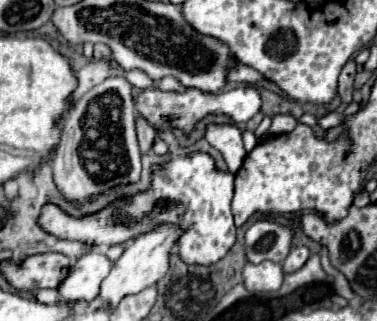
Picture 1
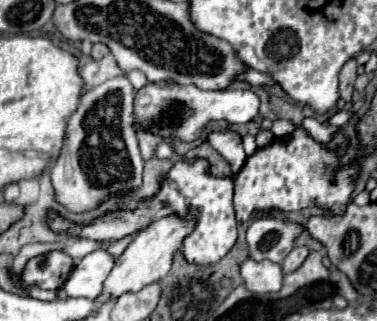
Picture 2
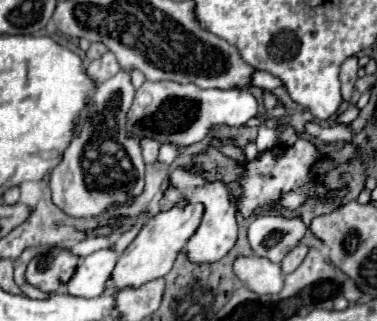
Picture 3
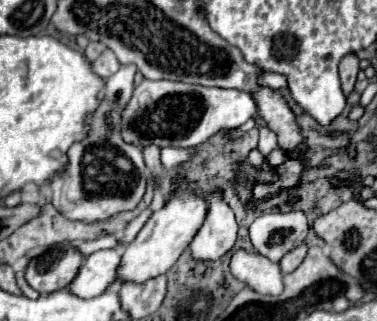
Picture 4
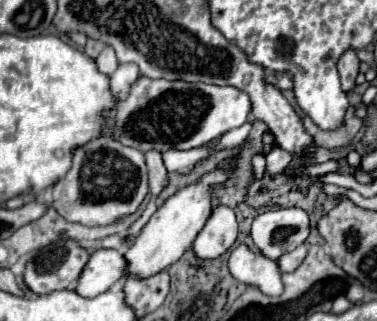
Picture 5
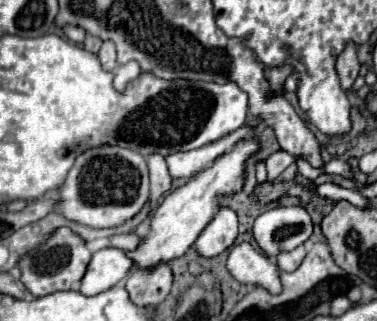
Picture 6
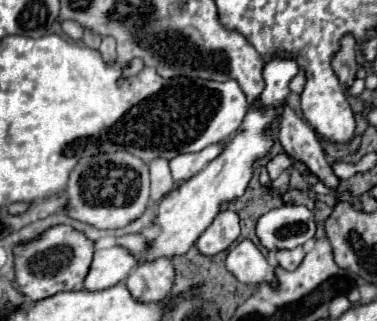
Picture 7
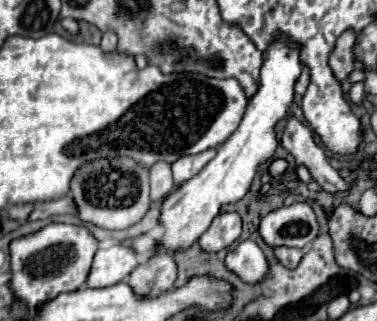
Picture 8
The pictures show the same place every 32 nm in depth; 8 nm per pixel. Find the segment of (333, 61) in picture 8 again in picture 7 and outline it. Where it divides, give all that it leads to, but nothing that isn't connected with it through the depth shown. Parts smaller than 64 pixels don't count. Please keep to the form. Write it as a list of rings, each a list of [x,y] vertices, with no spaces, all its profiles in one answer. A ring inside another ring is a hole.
[[[352,36],[342,40],[340,50],[334,54],[332,68],[342,84],[342,88],[350,88],[352,82],[356,80],[358,72],[358,62],[356,62],[356,40]]]

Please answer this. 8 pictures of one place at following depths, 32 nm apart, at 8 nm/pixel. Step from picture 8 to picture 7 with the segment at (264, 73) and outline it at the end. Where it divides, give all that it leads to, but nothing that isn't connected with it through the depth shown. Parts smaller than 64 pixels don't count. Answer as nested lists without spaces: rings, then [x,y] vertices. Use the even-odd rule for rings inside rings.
[[[274,58],[272,62],[268,62],[264,66],[266,88],[264,88],[262,96],[258,98],[256,106],[252,110],[248,110],[248,114],[246,114],[246,118],[240,126],[240,134],[234,136],[234,140],[224,148],[224,152],[216,160],[212,160],[204,170],[200,170],[190,180],[186,180],[182,186],[178,186],[170,194],[166,194],[162,198],[162,202],[158,204],[154,226],[160,232],[158,232],[156,238],[152,238],[146,244],[146,250],[140,256],[142,262],[158,260],[160,256],[174,258],[174,256],[186,254],[188,248],[198,240],[198,236],[210,226],[210,222],[214,220],[214,216],[220,210],[220,204],[230,202],[230,200],[244,194],[244,190],[246,190],[246,186],[252,178],[254,160],[264,156],[266,150],[272,146],[272,142],[266,140],[264,130],[278,116],[278,112],[282,110],[282,104],[286,104],[286,98],[288,98],[288,92],[290,92],[288,82],[296,72],[298,72],[296,62],[284,60],[284,58]]]

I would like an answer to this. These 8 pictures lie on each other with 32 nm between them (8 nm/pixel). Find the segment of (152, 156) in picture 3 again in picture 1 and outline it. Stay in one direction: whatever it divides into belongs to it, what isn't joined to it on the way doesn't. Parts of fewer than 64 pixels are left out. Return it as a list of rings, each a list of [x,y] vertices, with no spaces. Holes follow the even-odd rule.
[[[136,116],[136,130],[138,130],[138,142],[140,142],[140,148],[142,152],[148,152],[152,142],[158,138],[154,128],[148,124],[148,120],[144,120],[144,116]]]

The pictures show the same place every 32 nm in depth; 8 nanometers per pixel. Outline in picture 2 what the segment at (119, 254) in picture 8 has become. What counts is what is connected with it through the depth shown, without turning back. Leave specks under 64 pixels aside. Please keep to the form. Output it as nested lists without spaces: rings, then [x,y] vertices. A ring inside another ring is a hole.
[[[104,250],[90,252],[88,256],[76,262],[76,266],[72,268],[72,276],[68,276],[68,280],[58,290],[60,296],[88,298],[88,300],[98,298],[102,292],[102,282],[110,274],[112,266],[114,258],[108,252]]]

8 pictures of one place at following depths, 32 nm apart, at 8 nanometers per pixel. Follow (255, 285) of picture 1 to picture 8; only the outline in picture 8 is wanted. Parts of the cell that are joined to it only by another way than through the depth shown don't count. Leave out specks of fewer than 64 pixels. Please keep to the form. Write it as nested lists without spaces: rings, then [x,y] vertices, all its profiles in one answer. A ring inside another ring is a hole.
[[[252,240],[240,242],[226,254],[226,268],[248,284],[258,284],[270,274],[270,262]]]

